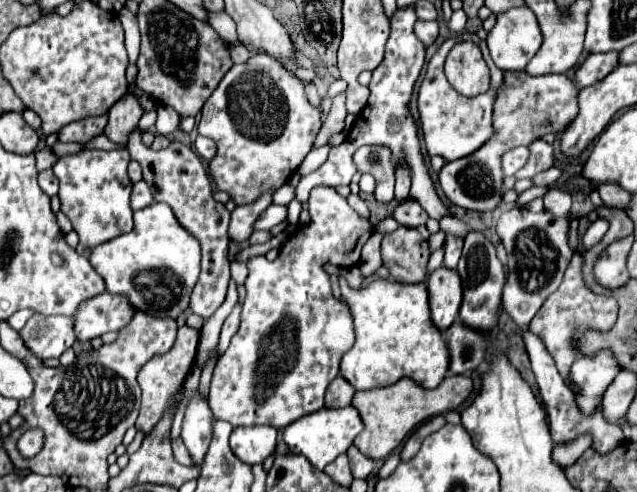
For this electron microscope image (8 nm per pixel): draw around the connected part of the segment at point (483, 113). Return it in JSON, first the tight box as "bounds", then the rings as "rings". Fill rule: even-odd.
{"bounds":[418,32,502,162],"rings":[[[470,32],[456,34],[456,36],[448,38],[436,50],[436,54],[432,56],[432,60],[428,64],[426,78],[424,78],[424,82],[420,86],[420,92],[418,92],[418,110],[420,110],[420,120],[422,120],[424,142],[426,142],[428,154],[430,156],[440,154],[440,156],[446,158],[446,162],[452,162],[452,160],[464,158],[464,156],[472,154],[474,150],[478,150],[494,134],[494,128],[492,128],[492,104],[494,104],[494,96],[496,96],[496,90],[500,88],[500,84],[502,84],[502,70],[498,70],[494,66],[484,40],[480,40],[476,34],[470,34]],[[462,40],[470,40],[470,42],[478,44],[482,54],[484,54],[484,60],[486,60],[486,64],[490,68],[490,74],[492,74],[492,84],[490,84],[490,90],[486,94],[466,98],[466,96],[458,94],[444,76],[444,58],[448,56],[450,48],[454,44],[462,42]]]}

